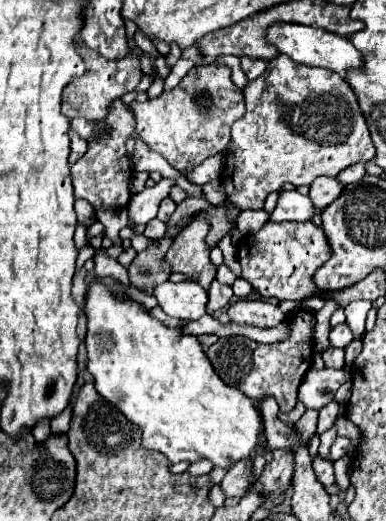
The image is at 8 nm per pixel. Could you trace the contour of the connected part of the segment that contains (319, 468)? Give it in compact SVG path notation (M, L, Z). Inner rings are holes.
M321 456L315 458L313 462L313 470L317 474L317 478L323 482L323 486L331 486L335 482L335 472L333 472L333 464L323 460Z

